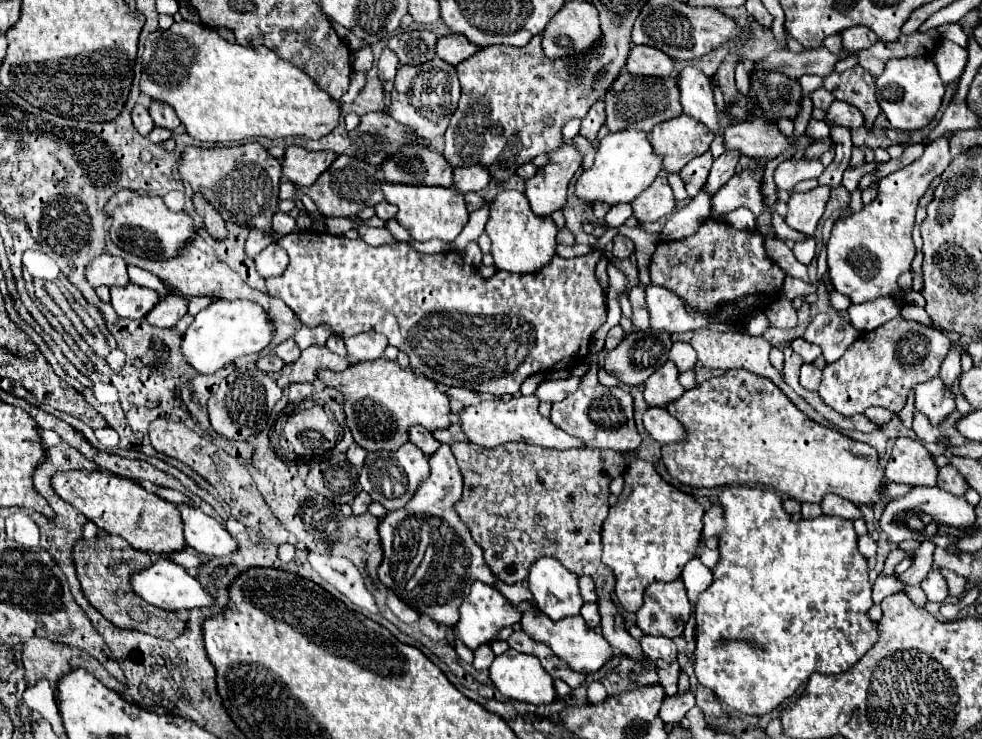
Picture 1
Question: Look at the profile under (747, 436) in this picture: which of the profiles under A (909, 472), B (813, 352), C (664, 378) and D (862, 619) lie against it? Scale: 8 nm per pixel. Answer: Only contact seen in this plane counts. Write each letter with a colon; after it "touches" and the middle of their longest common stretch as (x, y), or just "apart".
A: touches (884, 474)
B: apart
C: touches (675, 399)
D: touches (756, 485)

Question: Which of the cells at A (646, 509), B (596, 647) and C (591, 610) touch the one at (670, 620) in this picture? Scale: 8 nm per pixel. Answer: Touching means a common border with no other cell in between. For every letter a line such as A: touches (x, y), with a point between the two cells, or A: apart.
A: touches (649, 585)
B: apart
C: apart

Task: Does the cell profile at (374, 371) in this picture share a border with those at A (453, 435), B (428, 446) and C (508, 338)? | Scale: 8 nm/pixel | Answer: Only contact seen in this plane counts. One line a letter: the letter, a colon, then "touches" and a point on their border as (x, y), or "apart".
A: touches (442, 428)
B: touches (420, 425)
C: touches (426, 376)

